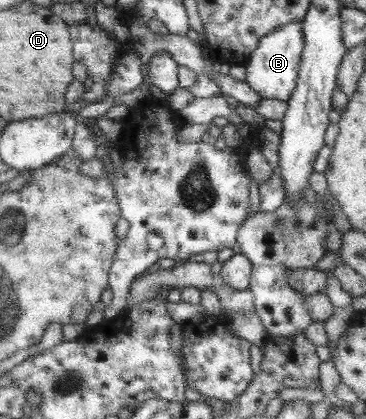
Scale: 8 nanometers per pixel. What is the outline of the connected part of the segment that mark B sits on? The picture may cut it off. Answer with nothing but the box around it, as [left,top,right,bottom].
[228,22,305,101]

